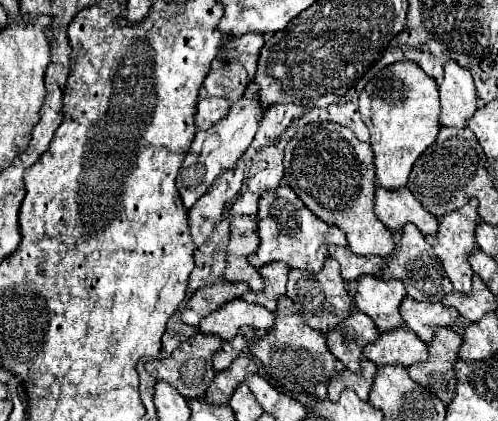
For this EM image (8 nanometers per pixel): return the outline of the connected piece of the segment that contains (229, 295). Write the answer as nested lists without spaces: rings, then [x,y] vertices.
[[[217,283],[217,285],[207,285],[201,287],[193,293],[193,297],[187,301],[181,319],[187,325],[199,327],[201,319],[205,319],[209,313],[213,313],[215,309],[223,307],[225,303],[239,299],[243,293],[247,293],[249,287],[245,283]]]

